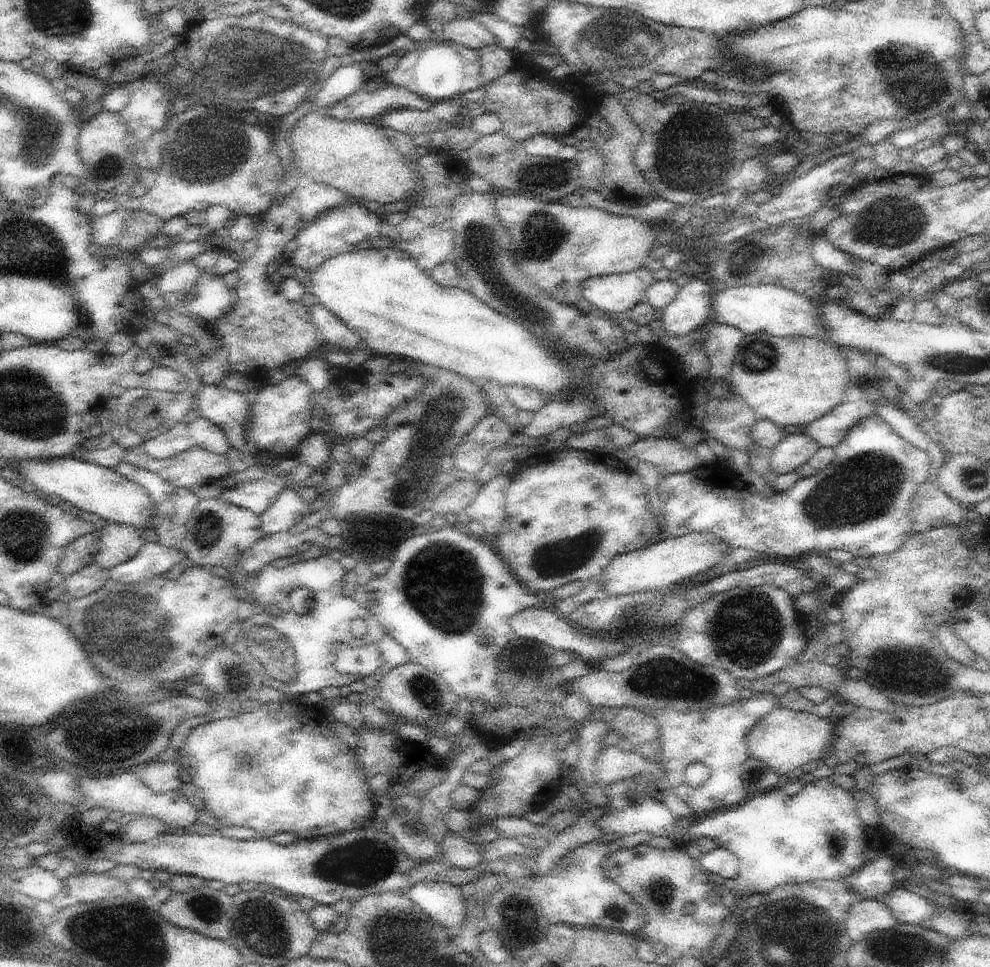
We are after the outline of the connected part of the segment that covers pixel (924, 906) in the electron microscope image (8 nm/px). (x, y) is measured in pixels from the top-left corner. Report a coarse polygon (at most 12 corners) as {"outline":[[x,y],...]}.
{"outline":[[899,883],[881,900],[898,923],[923,924],[934,916],[925,898]]}

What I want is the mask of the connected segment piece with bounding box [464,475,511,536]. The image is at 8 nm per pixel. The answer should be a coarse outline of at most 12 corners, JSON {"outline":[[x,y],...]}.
{"outline":[[511,475],[494,477],[464,511],[492,536],[506,523]]}

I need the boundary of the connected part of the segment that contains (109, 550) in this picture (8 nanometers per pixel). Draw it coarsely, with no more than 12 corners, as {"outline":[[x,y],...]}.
{"outline":[[108,522],[95,563],[107,571],[147,543],[142,528]]}

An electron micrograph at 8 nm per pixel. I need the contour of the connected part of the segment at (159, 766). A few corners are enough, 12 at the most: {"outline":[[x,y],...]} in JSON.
{"outline":[[151,760],[134,771],[156,794],[182,786],[180,762]]}

